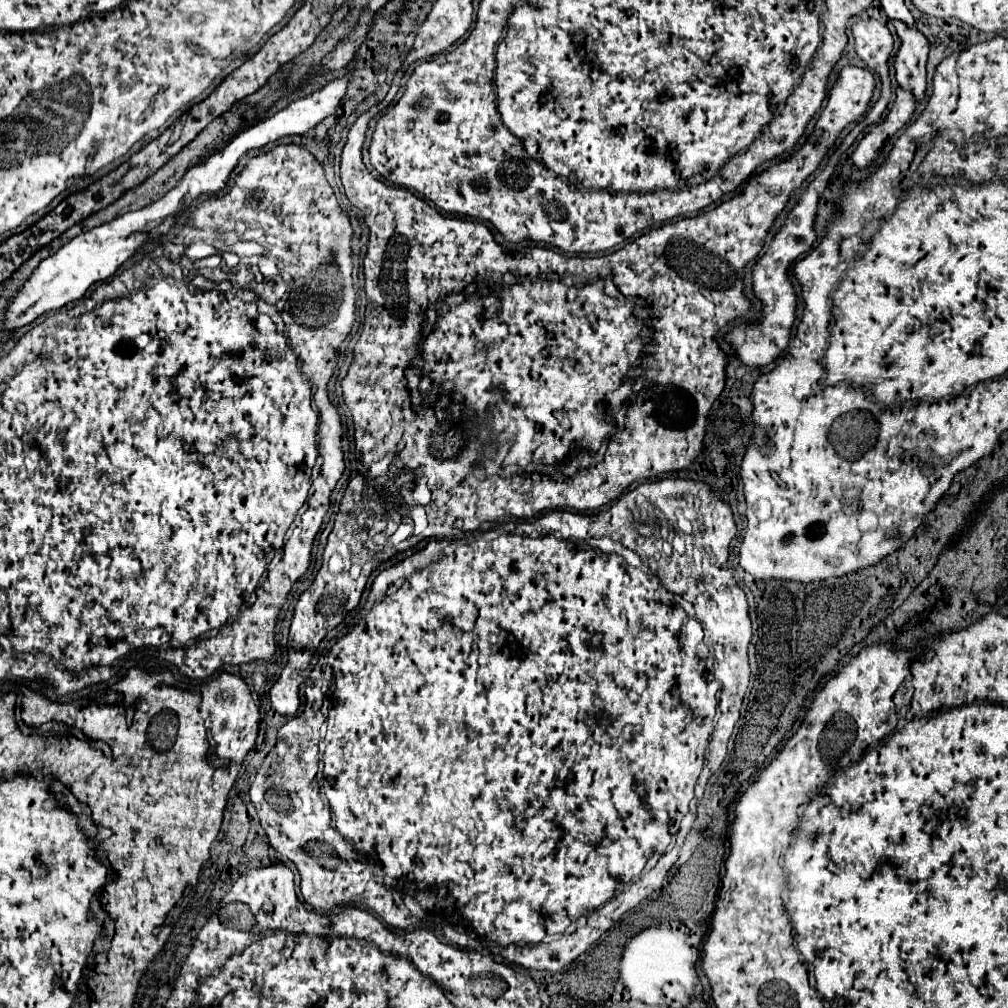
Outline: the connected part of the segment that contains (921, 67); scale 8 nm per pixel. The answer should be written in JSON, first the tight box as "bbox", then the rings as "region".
{"bbox":[894,22,928,100],"region":[[[894,22],[894,28],[900,38],[900,48],[894,56],[896,80],[904,90],[912,92],[916,100],[922,100],[926,90],[928,40],[916,26],[904,26],[904,22]]]}

